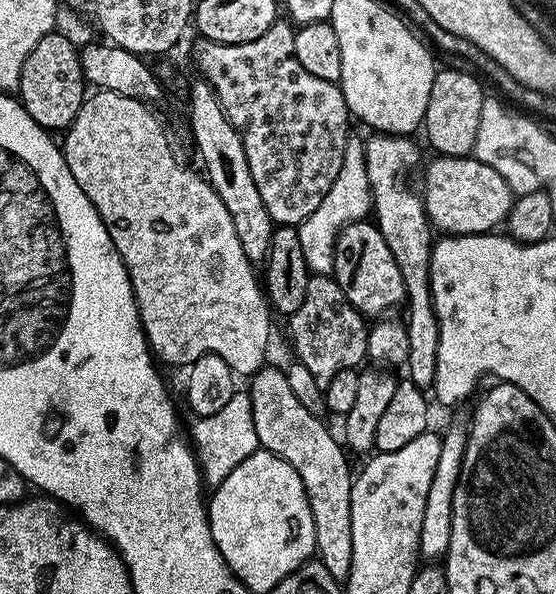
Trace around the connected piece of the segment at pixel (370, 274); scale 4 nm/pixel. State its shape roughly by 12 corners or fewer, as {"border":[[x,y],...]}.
{"border":[[371,221],[335,239],[333,278],[364,317],[407,298],[401,269]]}

